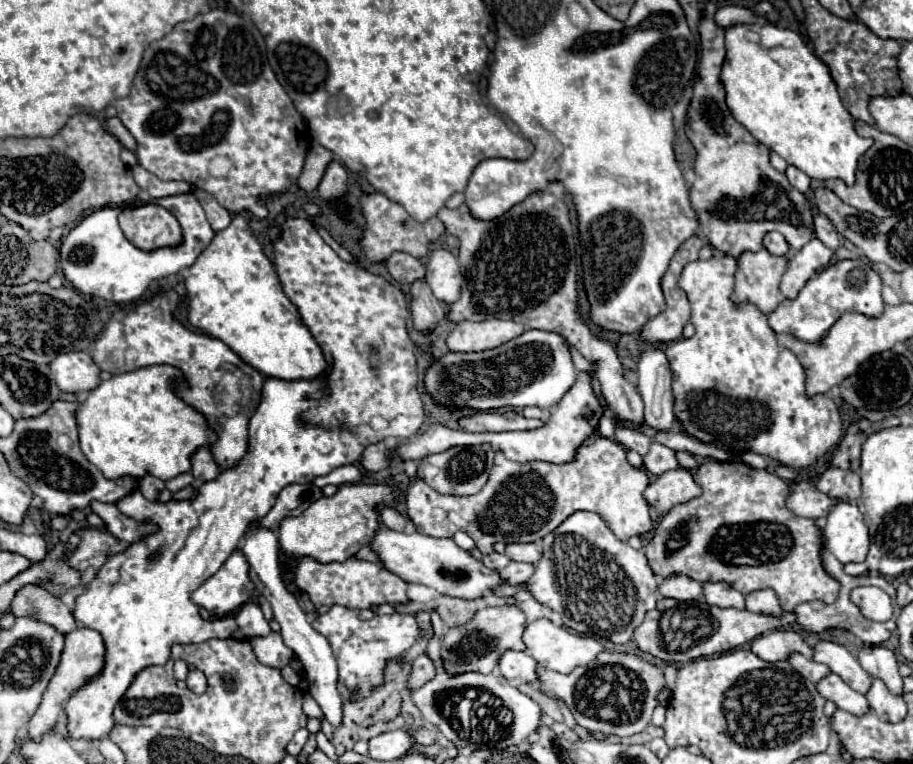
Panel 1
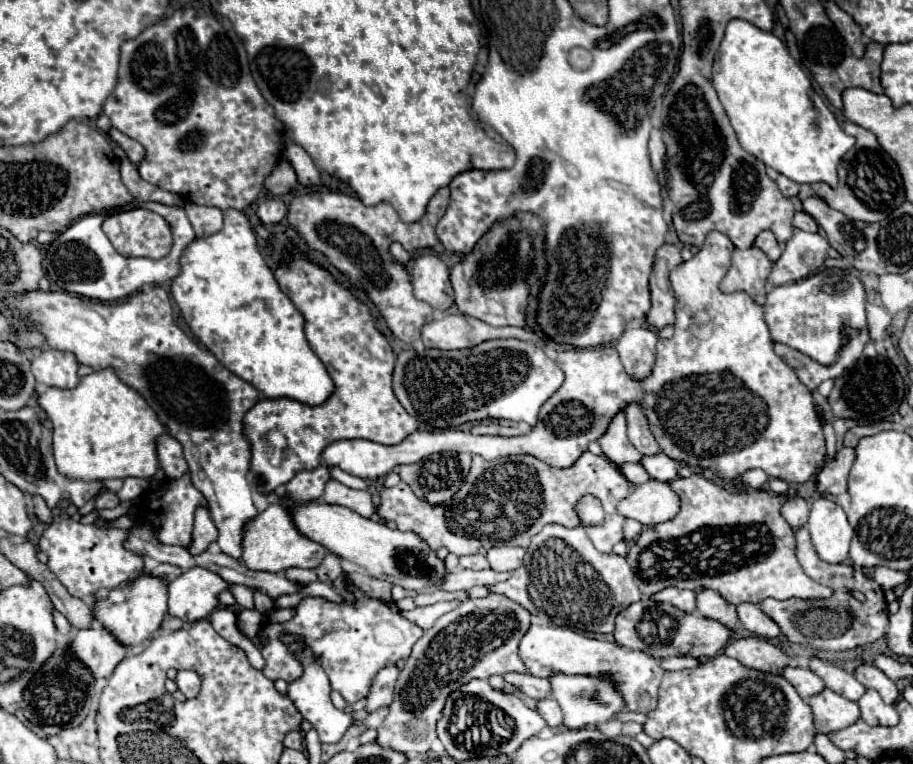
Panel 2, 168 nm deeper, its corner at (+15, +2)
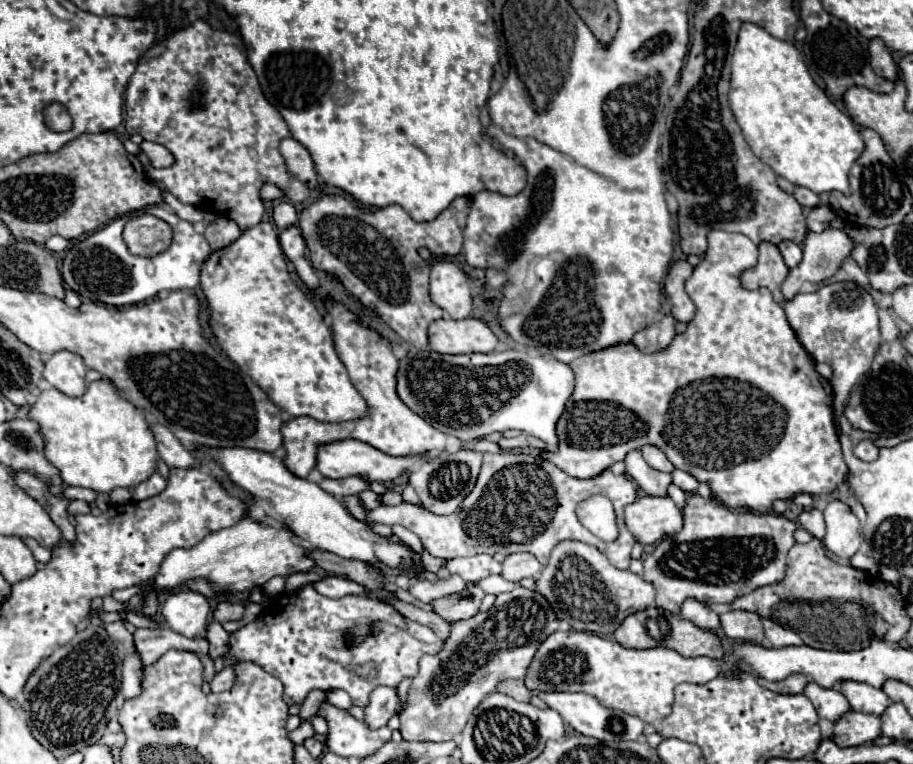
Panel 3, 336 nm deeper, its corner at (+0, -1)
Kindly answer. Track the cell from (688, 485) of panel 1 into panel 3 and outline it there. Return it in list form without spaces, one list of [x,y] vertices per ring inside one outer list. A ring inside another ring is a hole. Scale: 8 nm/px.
[[[643,496],[625,506],[625,524],[641,544],[659,542],[683,528],[683,514],[667,496]]]

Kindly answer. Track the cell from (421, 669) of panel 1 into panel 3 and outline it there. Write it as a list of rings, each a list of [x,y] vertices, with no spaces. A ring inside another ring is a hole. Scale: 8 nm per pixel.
[[[379,686],[373,690],[369,698],[369,706],[365,708],[365,722],[371,728],[381,728],[399,710],[401,710],[401,698],[397,694],[397,688]]]

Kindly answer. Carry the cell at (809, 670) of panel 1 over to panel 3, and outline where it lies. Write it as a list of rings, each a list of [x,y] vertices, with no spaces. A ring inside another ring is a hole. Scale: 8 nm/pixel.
[[[815,682],[807,684],[807,690],[803,694],[813,702],[817,714],[827,720],[837,720],[841,718],[851,706],[847,698],[839,690],[823,690],[823,686],[815,686]]]

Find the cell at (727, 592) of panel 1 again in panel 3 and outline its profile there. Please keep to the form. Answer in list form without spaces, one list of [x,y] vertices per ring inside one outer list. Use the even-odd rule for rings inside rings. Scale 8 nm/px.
[[[729,610],[729,612],[723,612],[719,618],[721,618],[721,628],[725,630],[725,634],[729,638],[745,640],[745,642],[753,642],[753,644],[763,642],[761,618],[755,612]]]

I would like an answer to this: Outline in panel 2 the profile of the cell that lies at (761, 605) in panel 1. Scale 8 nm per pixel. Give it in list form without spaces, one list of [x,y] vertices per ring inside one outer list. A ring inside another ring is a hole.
[[[752,603],[738,605],[738,617],[740,617],[740,623],[756,637],[774,639],[780,635],[780,627],[772,619],[768,619],[768,615],[764,615],[758,605],[752,605]]]

